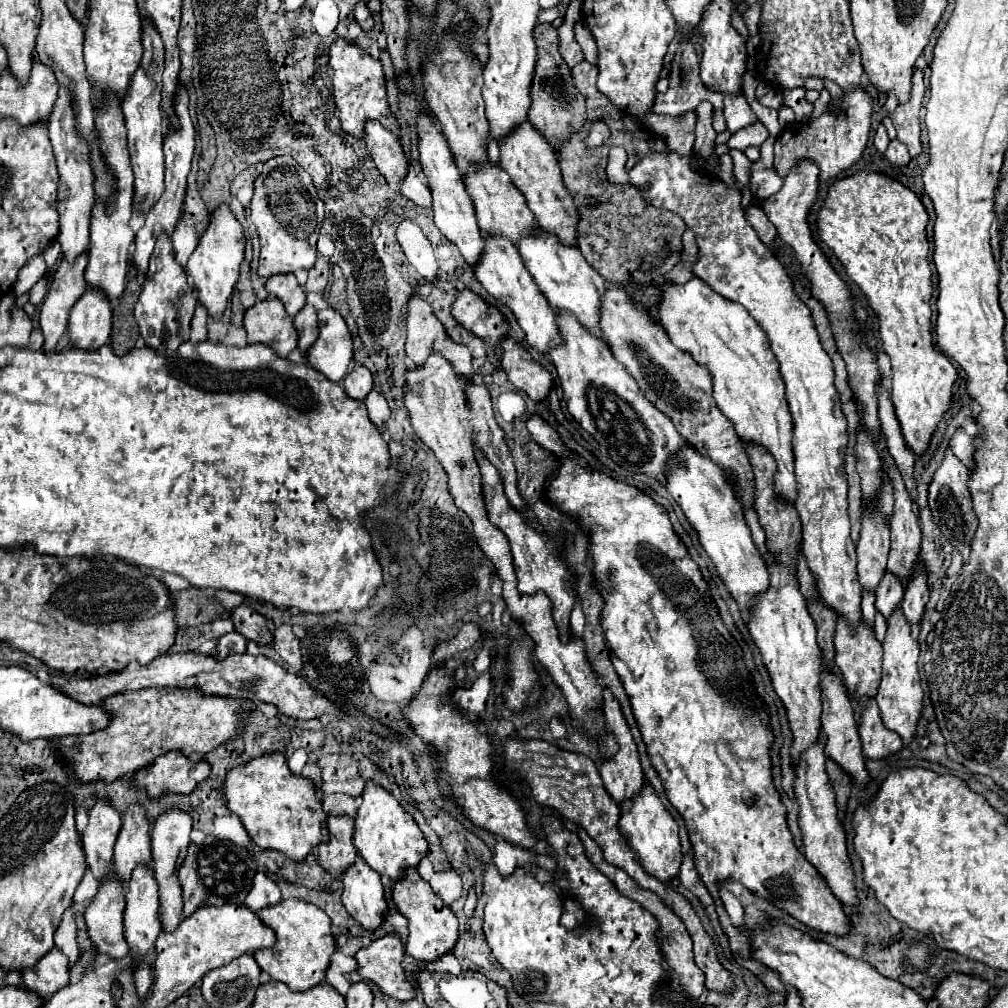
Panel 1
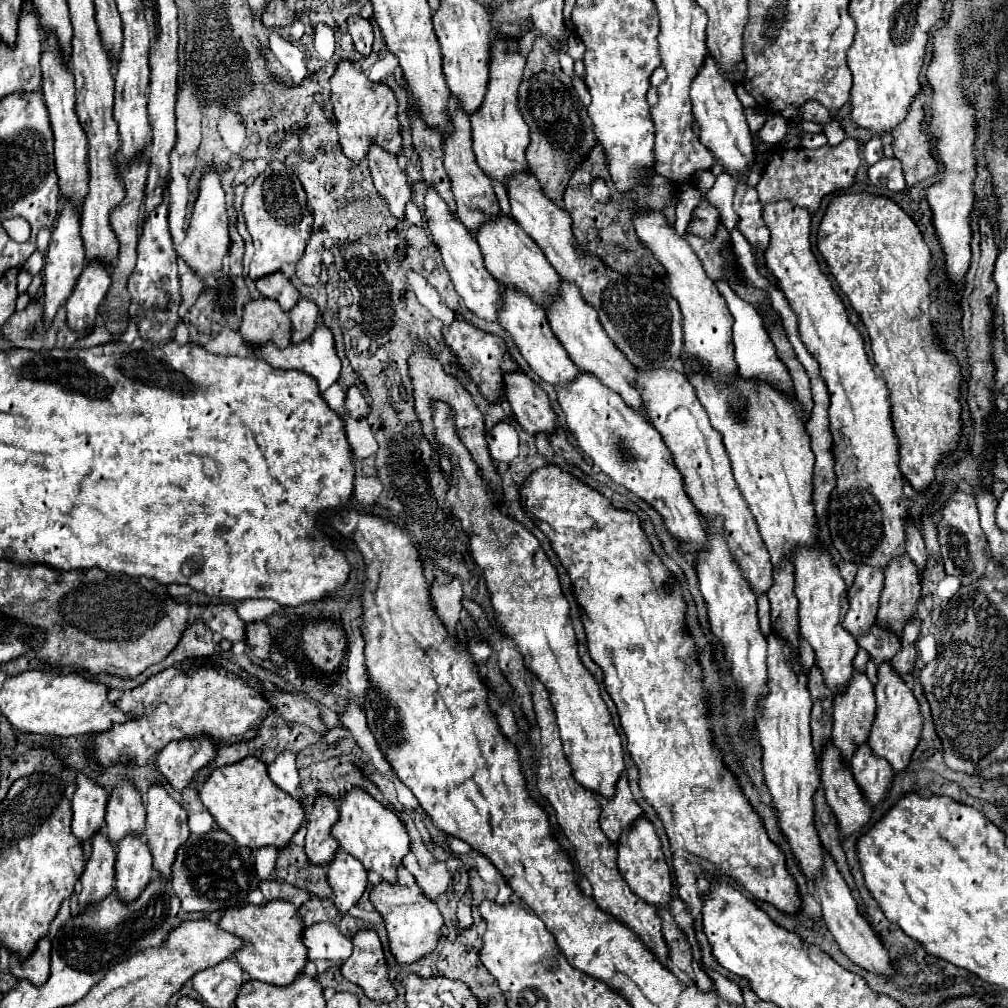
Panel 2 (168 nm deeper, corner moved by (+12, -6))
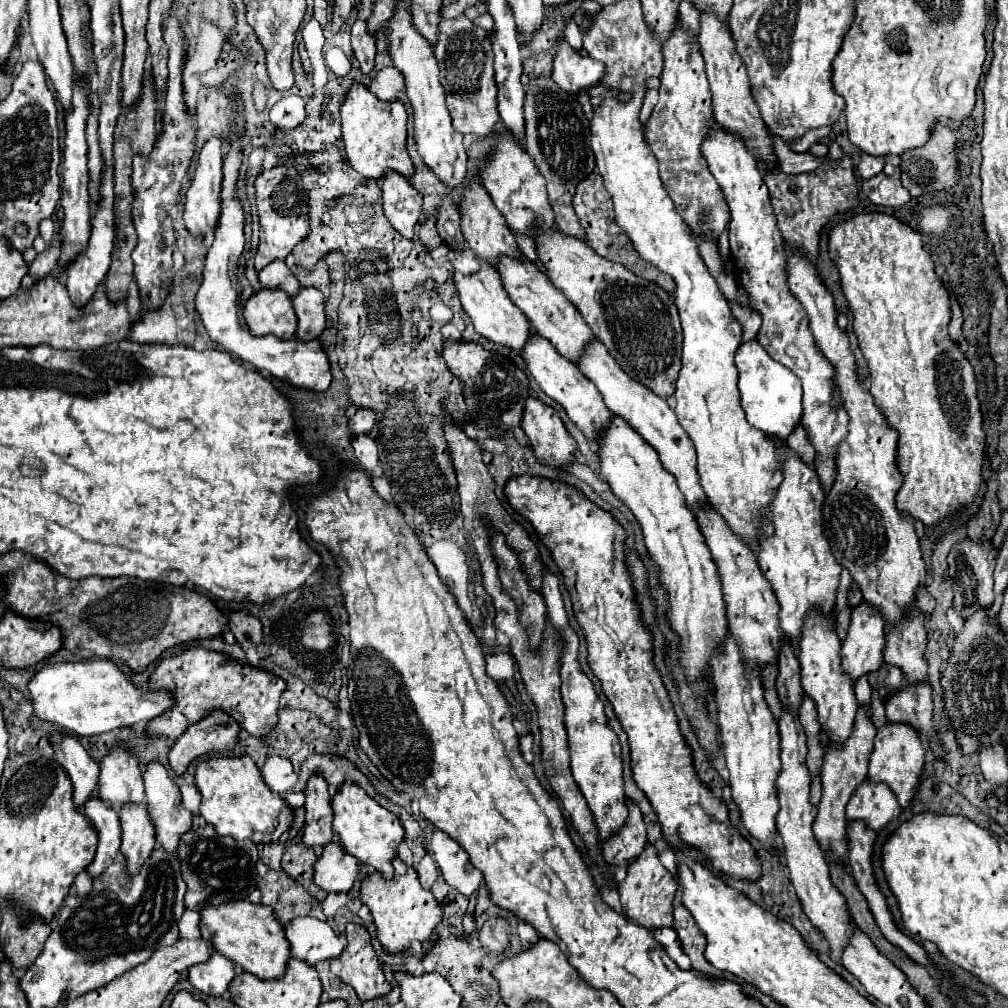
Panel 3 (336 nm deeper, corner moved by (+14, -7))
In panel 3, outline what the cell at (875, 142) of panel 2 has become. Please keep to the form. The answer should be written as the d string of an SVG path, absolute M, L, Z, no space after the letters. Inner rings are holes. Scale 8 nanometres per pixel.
M863 154L861 156L861 162L857 166L857 172L859 172L859 176L863 180L869 180L869 178L877 176L883 170L883 166L885 166L885 158L873 158L873 156Z

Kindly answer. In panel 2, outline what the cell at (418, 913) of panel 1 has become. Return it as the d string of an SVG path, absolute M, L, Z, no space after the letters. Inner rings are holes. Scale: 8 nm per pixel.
M401 865L399 867L399 881L395 885L389 885L381 881L371 891L371 903L385 919L385 927L389 933L389 947L393 957L399 963L415 963L421 957L429 955L441 937L443 917L437 909L437 905L423 895L423 891L417 887L413 875Z

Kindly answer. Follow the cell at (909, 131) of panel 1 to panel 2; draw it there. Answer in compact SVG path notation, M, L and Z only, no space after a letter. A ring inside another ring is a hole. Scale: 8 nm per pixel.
M915 97L909 105L907 117L891 131L893 153L903 163L903 173L909 187L937 173L937 161L931 157L929 135L923 119L923 103Z

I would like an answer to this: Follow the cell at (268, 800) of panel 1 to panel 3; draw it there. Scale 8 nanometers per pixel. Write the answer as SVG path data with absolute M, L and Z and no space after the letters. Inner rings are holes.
M213 756L199 762L195 772L195 786L201 794L199 814L221 836L233 836L235 840L249 838L255 844L267 844L279 840L279 836L293 822L293 812L287 808L281 796L273 794L265 786L255 762L249 756Z

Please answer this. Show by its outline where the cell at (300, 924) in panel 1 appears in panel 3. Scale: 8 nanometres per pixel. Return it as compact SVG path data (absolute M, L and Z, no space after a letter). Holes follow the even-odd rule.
M237 900L225 902L221 906L207 906L205 910L199 910L199 914L201 938L207 940L213 946L213 950L221 952L245 972L251 972L261 980L273 980L285 974L285 964L291 956L291 950L283 926L277 922L273 910L265 908L263 904Z

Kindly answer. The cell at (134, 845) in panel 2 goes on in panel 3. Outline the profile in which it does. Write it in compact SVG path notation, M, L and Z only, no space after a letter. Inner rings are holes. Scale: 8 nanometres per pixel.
M127 802L119 810L121 830L123 830L123 842L121 852L127 858L127 868L131 874L137 874L141 864L149 858L151 850L155 848L155 826L149 818L147 804L135 804Z

